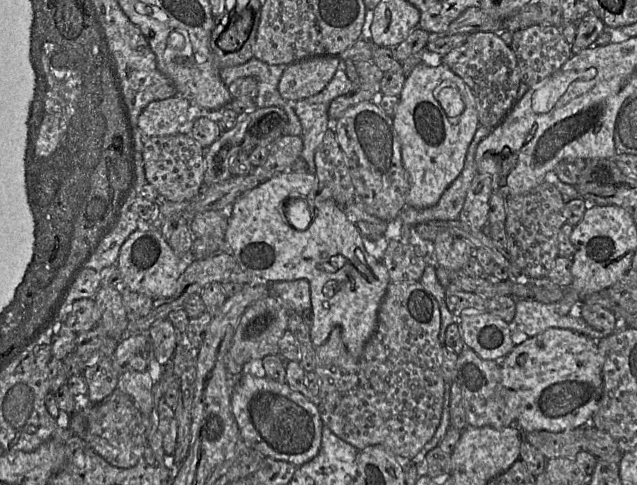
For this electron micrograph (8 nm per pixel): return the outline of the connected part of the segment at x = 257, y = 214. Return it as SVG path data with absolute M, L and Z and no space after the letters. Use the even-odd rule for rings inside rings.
M285 171L261 182L240 195L229 207L225 243L240 268L251 276L266 282L288 282L306 279L310 285L313 324L311 341L315 348L326 342L334 328L339 328L341 340L348 352L358 357L377 327L378 311L383 301L390 278L386 267L370 255L363 244L355 222L347 218L344 210L332 199L315 201L317 194L316 174ZM291 199L306 200L313 215L307 229L294 229L287 221L284 206Z

